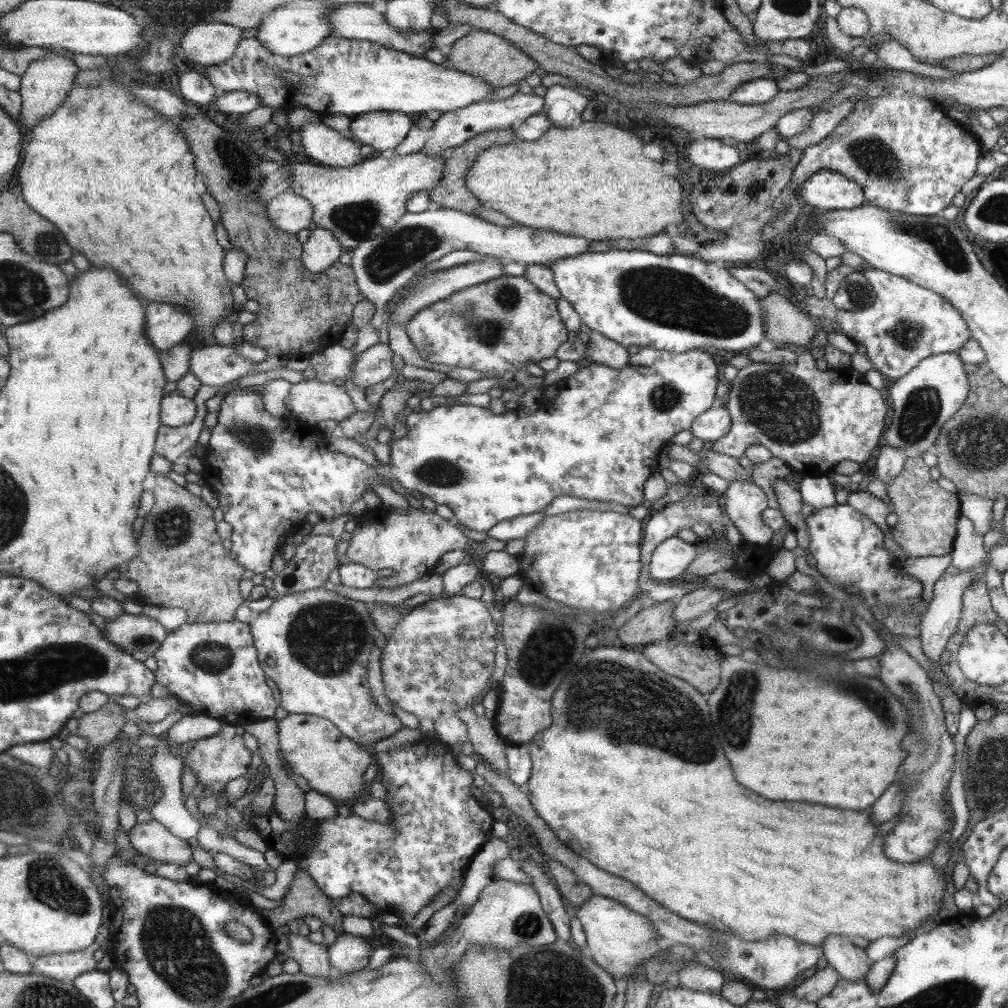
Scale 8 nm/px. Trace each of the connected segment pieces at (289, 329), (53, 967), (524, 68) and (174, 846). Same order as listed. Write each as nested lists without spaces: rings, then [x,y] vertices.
[[[189,112],[184,119],[179,119],[180,128],[185,132],[186,142],[190,144],[190,151],[195,155],[202,187],[215,197],[221,207],[222,224],[228,233],[231,246],[250,256],[242,287],[248,298],[260,305],[260,309],[256,312],[256,319],[244,327],[245,342],[265,348],[271,360],[277,356],[283,356],[285,359],[307,358],[322,346],[328,347],[339,343],[339,339],[347,330],[349,320],[353,318],[355,306],[365,300],[365,294],[359,290],[356,272],[353,272],[351,265],[339,261],[334,262],[325,272],[311,272],[302,261],[304,244],[297,240],[296,234],[275,228],[270,221],[268,203],[258,198],[259,188],[262,187],[262,182],[265,182],[260,166],[263,162],[262,157],[249,150],[241,140],[237,152],[237,138],[201,114]]]
[[[97,944],[79,952],[49,954],[36,957],[34,961],[34,972],[39,972],[47,977],[60,981],[73,982],[83,973],[94,971],[97,968],[95,952],[100,947]]]
[[[473,29],[451,45],[451,52],[445,57],[450,68],[459,72],[470,73],[471,76],[479,76],[490,84],[490,88],[501,88],[509,84],[517,84],[531,72],[536,72],[537,62],[530,59],[516,46],[497,37],[494,33]]]
[[[152,819],[139,823],[129,834],[132,846],[157,864],[189,865],[194,861],[194,848],[175,836],[166,826]]]

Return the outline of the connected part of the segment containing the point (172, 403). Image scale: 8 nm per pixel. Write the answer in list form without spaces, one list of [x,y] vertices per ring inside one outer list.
[[[175,389],[167,394],[162,403],[162,425],[180,428],[193,424],[197,416],[197,406]]]

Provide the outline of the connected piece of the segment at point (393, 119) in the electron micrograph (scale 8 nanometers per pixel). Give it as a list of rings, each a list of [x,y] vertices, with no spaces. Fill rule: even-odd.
[[[372,112],[351,118],[349,135],[360,144],[368,144],[375,154],[394,153],[407,138],[411,120],[402,112]]]

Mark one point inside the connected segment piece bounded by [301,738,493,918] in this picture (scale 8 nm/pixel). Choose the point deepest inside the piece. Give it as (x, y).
(438, 826)

